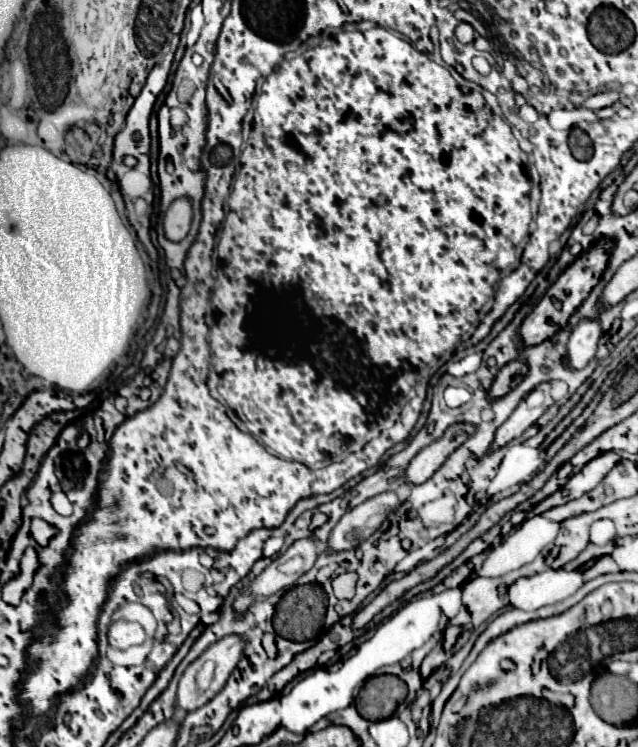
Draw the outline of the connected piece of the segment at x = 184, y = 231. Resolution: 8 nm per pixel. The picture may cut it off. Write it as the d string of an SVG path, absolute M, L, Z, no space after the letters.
M178 197L166 211L164 231L170 241L182 241L190 231L192 221L192 205L188 197Z

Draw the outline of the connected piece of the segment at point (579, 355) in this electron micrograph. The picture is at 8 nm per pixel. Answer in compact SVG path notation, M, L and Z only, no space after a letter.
M596 319L580 321L574 327L570 341L566 345L566 361L568 361L570 369L578 371L578 369L586 367L590 359L594 359L600 335L602 335L602 331L600 331L600 325Z

